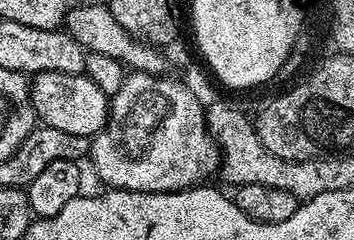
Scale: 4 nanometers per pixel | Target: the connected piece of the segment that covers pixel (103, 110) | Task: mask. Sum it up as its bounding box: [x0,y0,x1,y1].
[29,72,109,139]

